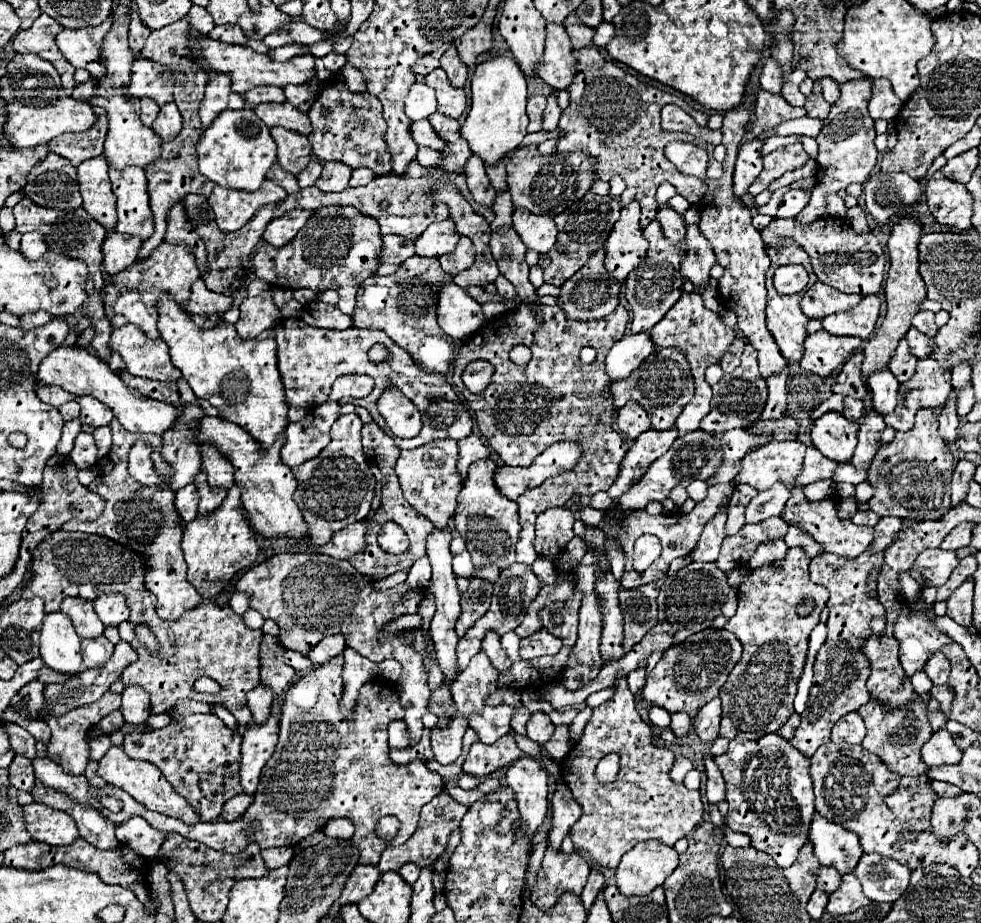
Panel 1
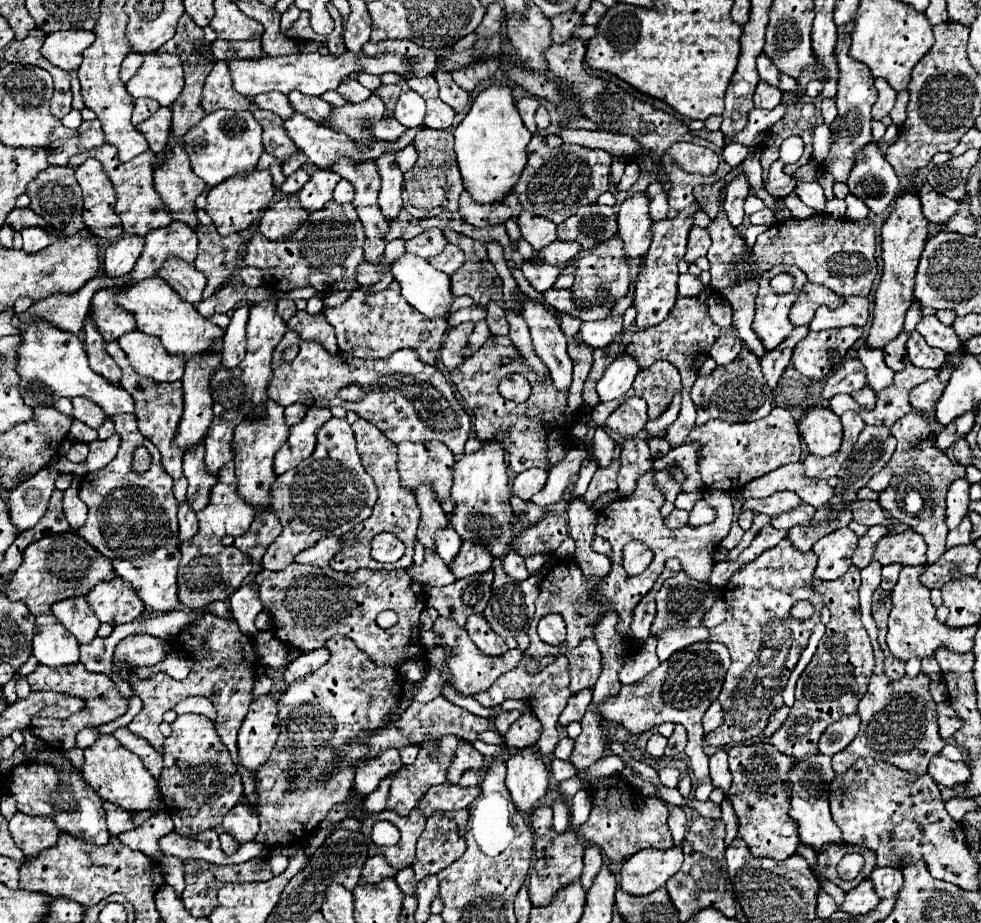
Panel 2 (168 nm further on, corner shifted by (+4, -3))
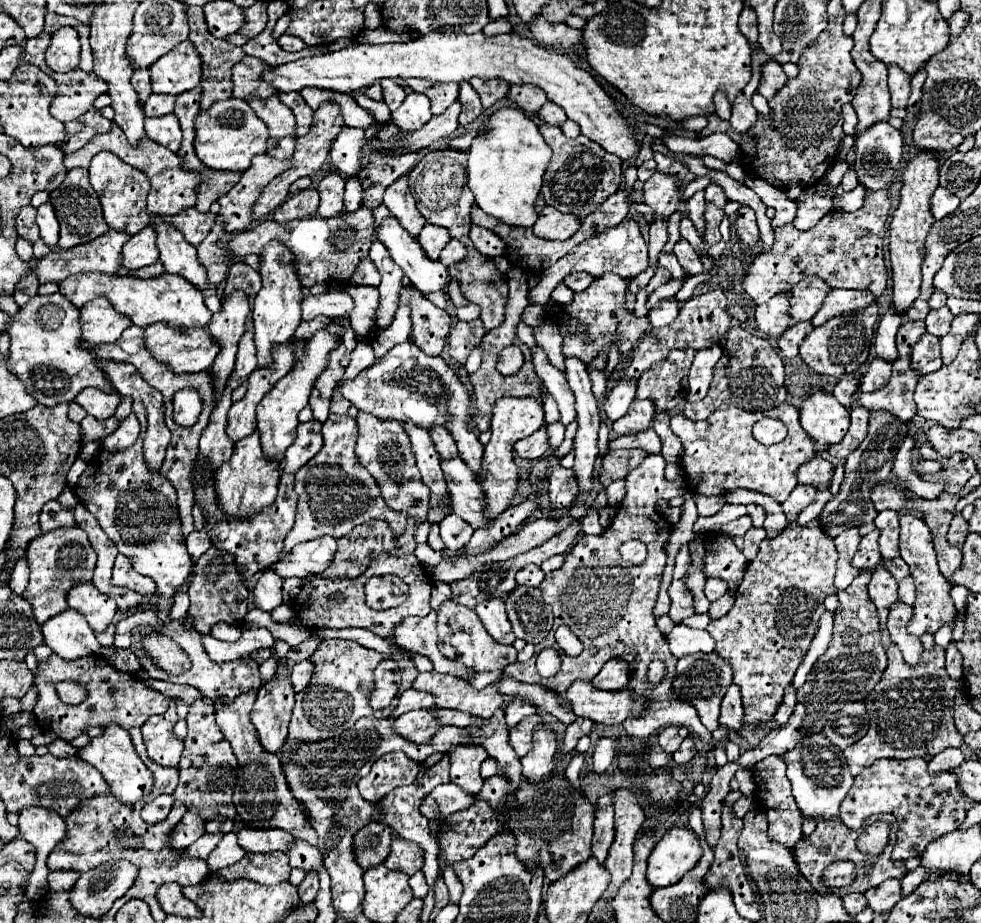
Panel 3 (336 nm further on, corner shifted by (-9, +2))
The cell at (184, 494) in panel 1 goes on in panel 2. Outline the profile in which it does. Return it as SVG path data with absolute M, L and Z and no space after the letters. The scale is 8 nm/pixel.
M183 503L183 505L179 505L177 515L179 515L179 543L193 539L199 531L195 511L189 507L189 503Z

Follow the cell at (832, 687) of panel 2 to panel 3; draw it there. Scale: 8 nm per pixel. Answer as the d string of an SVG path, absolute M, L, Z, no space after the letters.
M862 570L860 576L848 588L838 590L840 608L834 614L834 638L832 638L826 654L822 654L822 658L818 658L818 662L812 666L810 678L806 678L806 684L802 686L802 690L796 692L798 702L796 702L796 710L790 716L790 720L782 728L770 730L756 748L742 752L738 756L738 760L728 762L726 766L722 766L714 772L710 792L702 800L706 840L710 846L714 846L716 840L720 838L722 800L730 792L728 784L734 778L736 770L752 768L756 762L760 762L762 758L766 758L770 754L786 754L786 750L792 750L802 738L806 738L806 734L820 734L826 720L830 718L830 714L834 714L834 710L840 710L846 702L864 700L870 694L870 690L874 690L874 686L878 684L878 680L886 668L886 654L884 654L884 648L880 642L878 612L874 610L874 602L870 602L870 596L866 590L870 578L872 578L872 572Z

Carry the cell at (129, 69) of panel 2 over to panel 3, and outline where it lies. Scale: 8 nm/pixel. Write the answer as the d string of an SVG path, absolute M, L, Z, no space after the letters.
M134 70L134 74L132 74L132 86L134 86L134 90L138 92L140 104L144 104L146 98L152 94L152 90L150 90L150 74L148 74L148 70Z

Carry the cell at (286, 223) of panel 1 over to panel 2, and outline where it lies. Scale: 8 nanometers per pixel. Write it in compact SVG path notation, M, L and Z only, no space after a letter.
M289 195L285 199L273 203L263 213L263 217L259 219L259 231L267 239L285 239L287 235L297 231L297 227L301 227L301 223L305 223L307 215L309 213L301 207L299 197Z

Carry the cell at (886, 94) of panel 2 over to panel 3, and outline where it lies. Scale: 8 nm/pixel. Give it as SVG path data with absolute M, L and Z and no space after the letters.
M898 66L888 68L888 86L892 94L892 106L894 108L906 108L910 98L910 76L902 72Z

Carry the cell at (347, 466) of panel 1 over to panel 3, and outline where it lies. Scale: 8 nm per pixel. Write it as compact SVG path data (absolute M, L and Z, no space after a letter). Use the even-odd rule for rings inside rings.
M330 414L330 418L322 426L322 436L324 436L324 448L294 474L296 478L294 490L298 494L298 514L294 528L288 532L284 540L284 550L280 558L284 558L300 542L316 540L326 534L342 538L350 534L354 526L364 524L372 518L384 520L386 512L390 510L386 506L386 500L382 500L382 492L378 490L378 484L374 482L372 474L366 472L366 468L358 462L358 456L354 454L354 446L358 440L358 422L350 416ZM322 464L338 466L338 474L314 474L312 470Z

